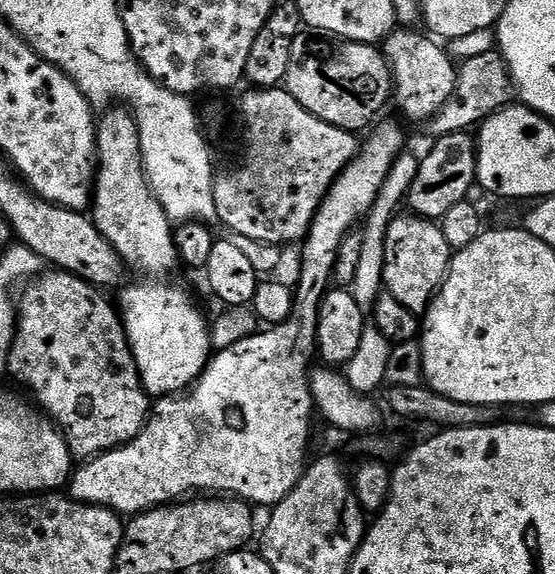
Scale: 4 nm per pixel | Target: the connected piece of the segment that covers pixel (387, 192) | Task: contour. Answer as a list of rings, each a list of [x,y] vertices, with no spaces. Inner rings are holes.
[[[403,152],[392,164],[392,172],[388,172],[388,180],[384,180],[384,188],[380,188],[380,196],[376,196],[376,204],[372,204],[370,213],[364,219],[364,225],[361,227],[361,233],[364,240],[364,246],[360,251],[360,260],[357,261],[356,276],[348,287],[350,294],[360,304],[360,308],[367,312],[373,311],[379,294],[383,293],[384,287],[382,277],[384,276],[384,248],[386,247],[386,237],[390,222],[396,216],[398,205],[407,201],[412,180],[416,180],[418,171],[419,155],[416,153]]]

